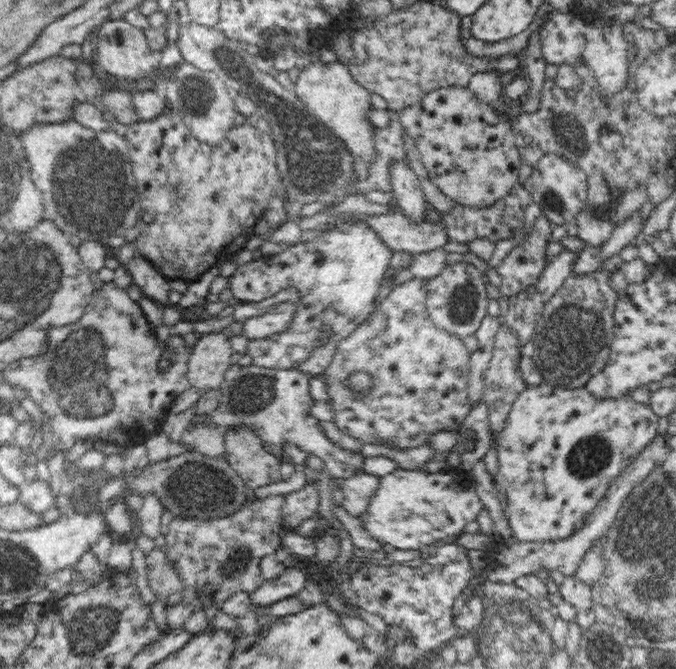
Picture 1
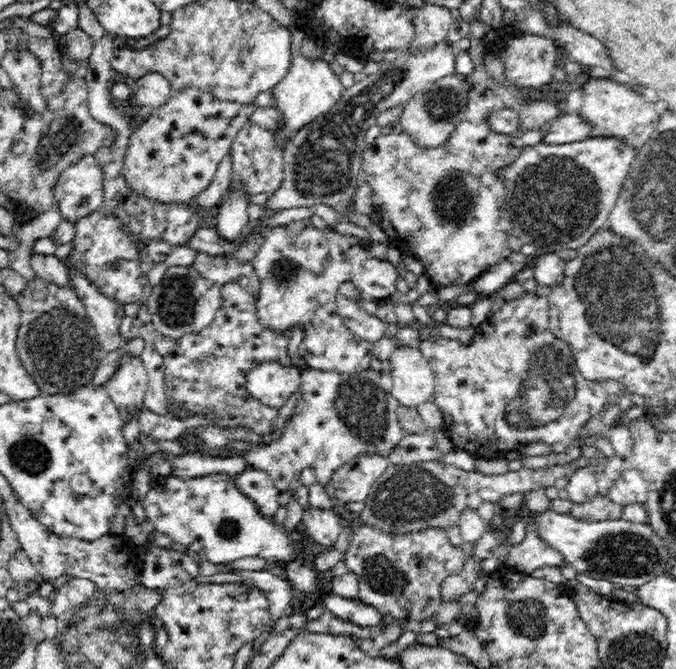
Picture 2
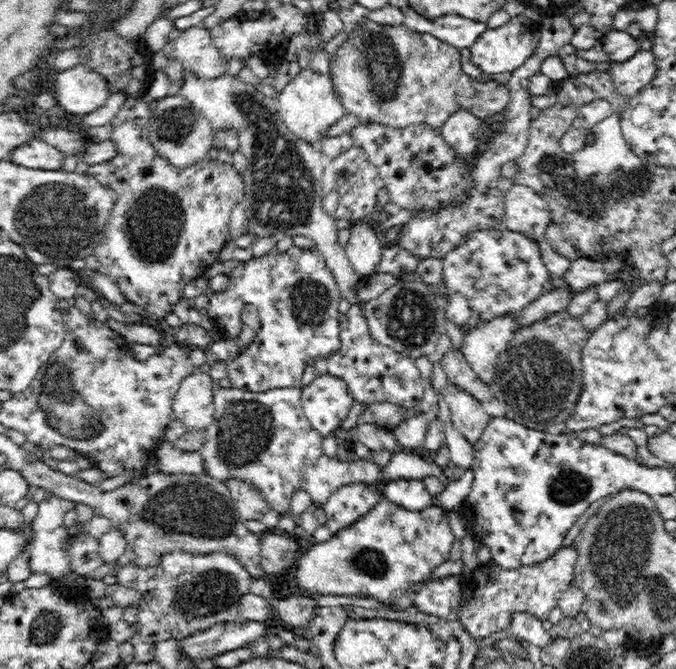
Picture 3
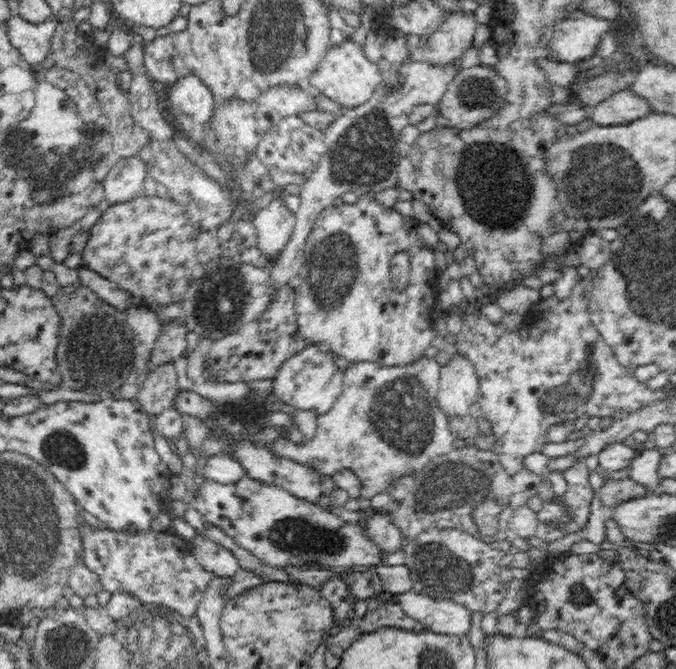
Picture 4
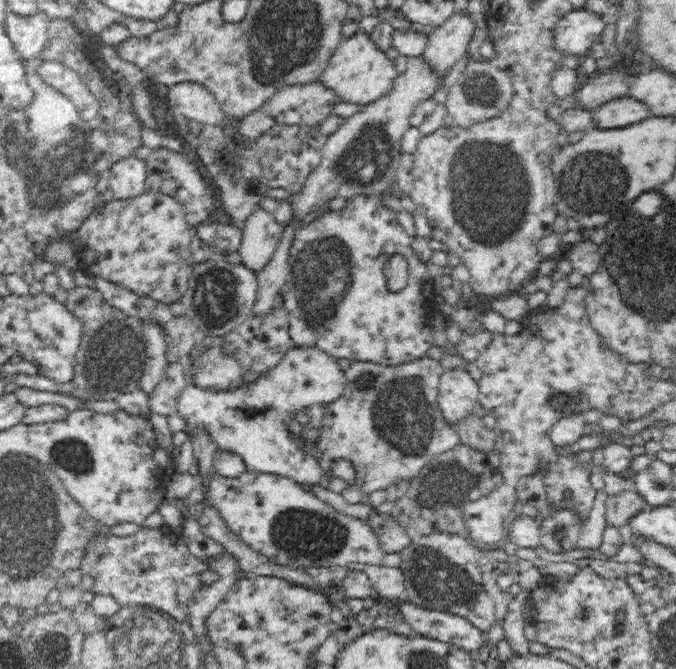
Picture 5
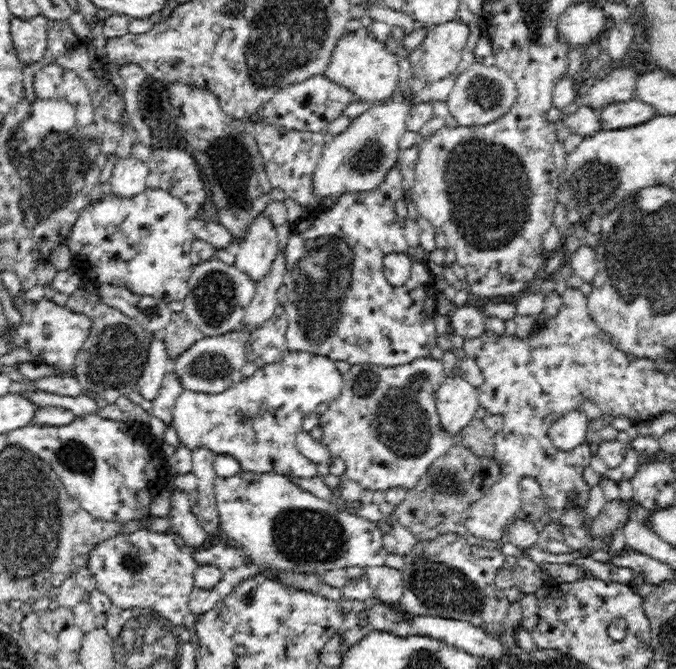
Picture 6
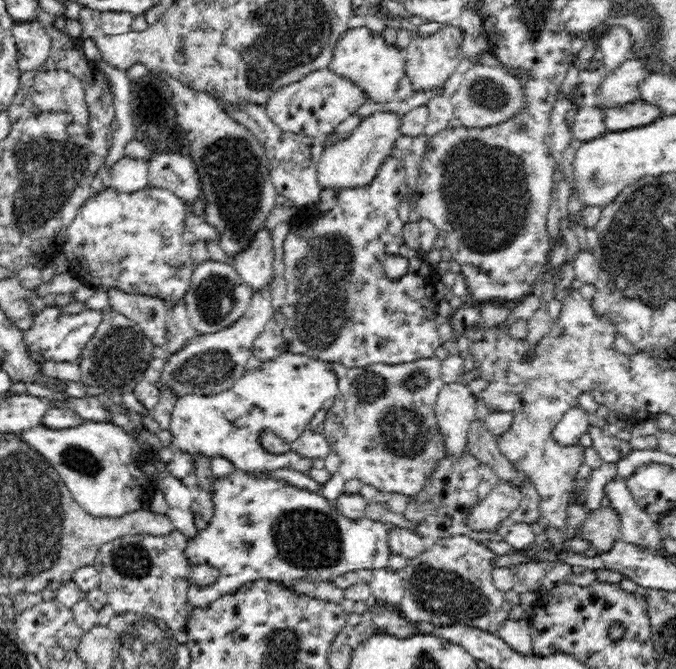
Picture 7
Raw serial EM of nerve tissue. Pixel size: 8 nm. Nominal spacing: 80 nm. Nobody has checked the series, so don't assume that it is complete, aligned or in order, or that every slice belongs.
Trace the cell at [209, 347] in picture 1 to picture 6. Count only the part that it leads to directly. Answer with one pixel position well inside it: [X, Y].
[457, 401]

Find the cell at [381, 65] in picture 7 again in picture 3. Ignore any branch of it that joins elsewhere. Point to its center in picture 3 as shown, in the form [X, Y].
[307, 104]

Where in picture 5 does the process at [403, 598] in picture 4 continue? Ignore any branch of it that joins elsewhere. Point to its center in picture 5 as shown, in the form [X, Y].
[446, 627]

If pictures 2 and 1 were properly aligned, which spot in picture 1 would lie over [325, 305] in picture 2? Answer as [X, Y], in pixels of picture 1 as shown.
[307, 308]

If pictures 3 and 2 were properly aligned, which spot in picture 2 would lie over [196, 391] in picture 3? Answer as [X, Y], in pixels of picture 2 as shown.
[410, 374]

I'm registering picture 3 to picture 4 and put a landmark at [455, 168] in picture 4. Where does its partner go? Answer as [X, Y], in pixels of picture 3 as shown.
[191, 210]

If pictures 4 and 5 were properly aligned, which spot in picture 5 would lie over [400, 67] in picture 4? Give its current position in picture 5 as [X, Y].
[407, 61]

